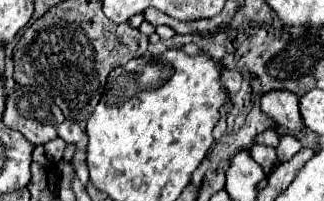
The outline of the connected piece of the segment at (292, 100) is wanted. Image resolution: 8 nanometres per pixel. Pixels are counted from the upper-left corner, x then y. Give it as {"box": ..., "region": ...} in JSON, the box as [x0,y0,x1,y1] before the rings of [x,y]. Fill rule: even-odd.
{"box":[261,91,303,131],"region":[[[271,91],[261,97],[263,111],[289,131],[301,131],[303,119],[299,115],[299,97],[289,91]]]}

